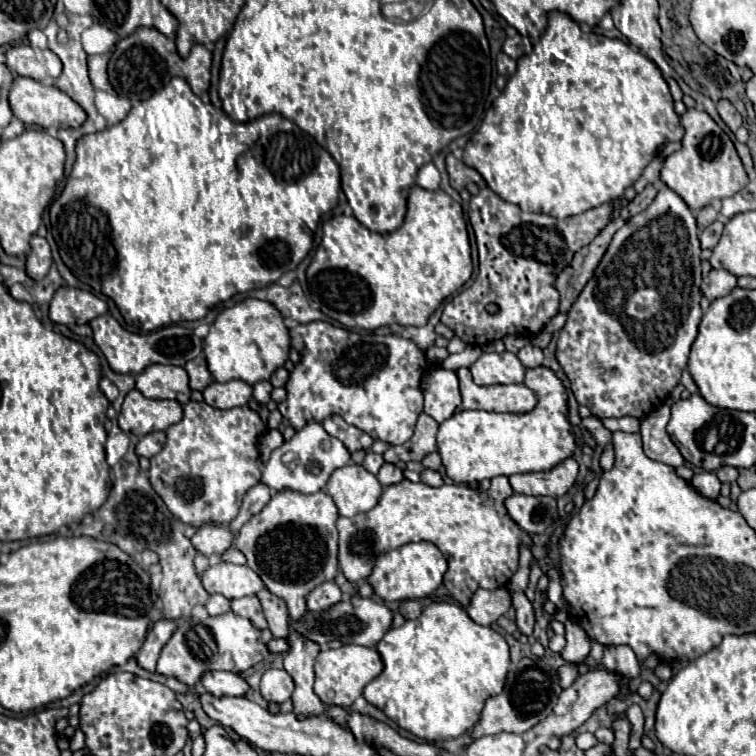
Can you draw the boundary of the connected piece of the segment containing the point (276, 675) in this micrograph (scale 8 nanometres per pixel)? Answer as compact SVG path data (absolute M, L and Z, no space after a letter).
M269 668L261 678L261 694L267 702L285 702L295 690L293 678L285 670Z

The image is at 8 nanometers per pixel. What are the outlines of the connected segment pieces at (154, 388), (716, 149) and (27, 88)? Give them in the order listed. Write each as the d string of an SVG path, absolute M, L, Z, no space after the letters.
M151 364L137 376L137 390L147 398L177 400L179 404L187 404L191 398L189 376L181 366Z
M693 108L681 116L681 126L685 128L683 148L667 156L661 170L661 180L683 198L691 212L699 212L715 198L723 200L743 190L743 184L747 184L747 172L731 138L715 124L715 120L705 110Z
M17 76L11 92L9 92L9 104L13 114L23 120L25 124L33 124L33 126L41 126L41 128L49 128L49 126L61 126L61 128L79 128L85 120L87 114L85 110L75 104L65 92L61 92L55 86L45 86L33 78L25 78L25 76Z

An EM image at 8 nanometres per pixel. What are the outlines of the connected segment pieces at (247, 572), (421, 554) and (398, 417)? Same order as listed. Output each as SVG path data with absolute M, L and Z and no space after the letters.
M215 562L203 572L201 580L209 594L223 594L229 600L255 596L265 588L263 580L249 566L237 566L231 562Z
M415 542L381 554L375 560L367 582L371 584L375 596L379 596L385 602L417 600L435 592L441 586L445 572L447 572L447 560L437 550L437 546L431 542Z
M309 322L289 330L291 344L303 348L301 364L289 376L285 386L287 400L279 404L279 412L285 420L293 424L295 430L303 428L309 420L323 422L327 416L341 416L347 424L361 428L373 440L381 440L387 444L403 444L413 436L415 420L423 412L423 394L419 392L419 380L427 368L427 358L421 348L417 348L411 340L389 334L355 334L345 328L335 328L327 322Z

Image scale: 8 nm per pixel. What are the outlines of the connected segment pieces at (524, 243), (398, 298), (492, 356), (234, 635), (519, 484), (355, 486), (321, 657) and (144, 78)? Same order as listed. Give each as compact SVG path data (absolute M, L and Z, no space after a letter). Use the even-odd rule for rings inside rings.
M483 188L477 196L471 196L469 200L469 220L479 248L479 274L471 288L455 294L445 304L441 322L449 326L455 332L455 336L459 336L467 344L487 344L507 334L519 334L527 338L537 336L545 328L545 324L559 314L559 292L555 292L553 288L555 276L561 272L561 268L567 262L571 262L571 256L579 248L587 246L607 226L609 216L611 216L611 204L601 204L597 208L585 210L565 220L547 214L531 214L531 212L523 212L515 204L501 200L491 188ZM489 302L497 302L501 306L501 314L495 316L487 314L485 306Z
M413 186L405 222L391 234L369 232L353 216L333 216L327 220L323 224L323 240L307 268L307 282L313 304L325 316L347 328L373 330L389 324L425 326L439 304L471 278L471 272L471 246L461 204L443 190L429 192L425 188Z
M483 352L475 364L471 364L471 374L477 384L521 384L525 378L525 366L521 360L511 354L495 354L495 352Z
M227 612L223 616L191 616L183 620L169 642L163 646L157 660L157 674L173 676L187 686L197 686L201 682L203 672L211 670L227 670L227 672L243 672L253 664L259 664L267 656L267 646L259 642L259 630L241 616Z
M567 458L559 466L549 472L533 472L533 474L515 474L509 478L511 486L519 494L531 496L563 496L569 488L573 488L579 474L579 464L573 458Z
M357 464L337 468L327 482L327 494L335 500L341 516L355 516L371 510L379 502L381 492L383 486L375 474Z
M345 644L337 650L321 650L315 658L315 694L321 698L323 704L343 704L349 708L361 694L363 688L383 672L383 660L377 650Z
M137 28L131 36L123 38L111 60L109 60L109 82L115 88L119 96L127 96L133 104L147 100L153 92L161 90L163 86L169 84L173 76L183 76L191 90L201 96L209 88L209 78L211 78L211 52L203 44L195 44L189 58L181 58L175 50L175 42L167 36L163 36L155 28Z

